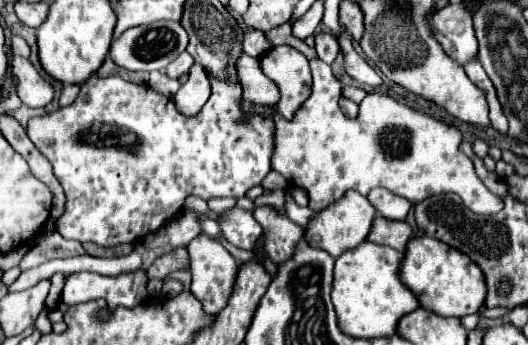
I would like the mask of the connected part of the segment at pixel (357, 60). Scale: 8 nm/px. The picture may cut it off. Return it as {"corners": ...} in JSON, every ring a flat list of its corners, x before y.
{"corners":[[344,28,341,38,339,38,339,46,341,46,341,52,343,52,343,56,345,56,345,72,347,72,351,78,355,78,357,82,363,82,363,84,369,84,369,86,379,86,379,84,383,84,383,80,381,80,381,76,375,72,375,68,373,68,365,58,361,58,361,56,355,52,355,48,353,48,353,44,351,44,351,38,347,29]]}

